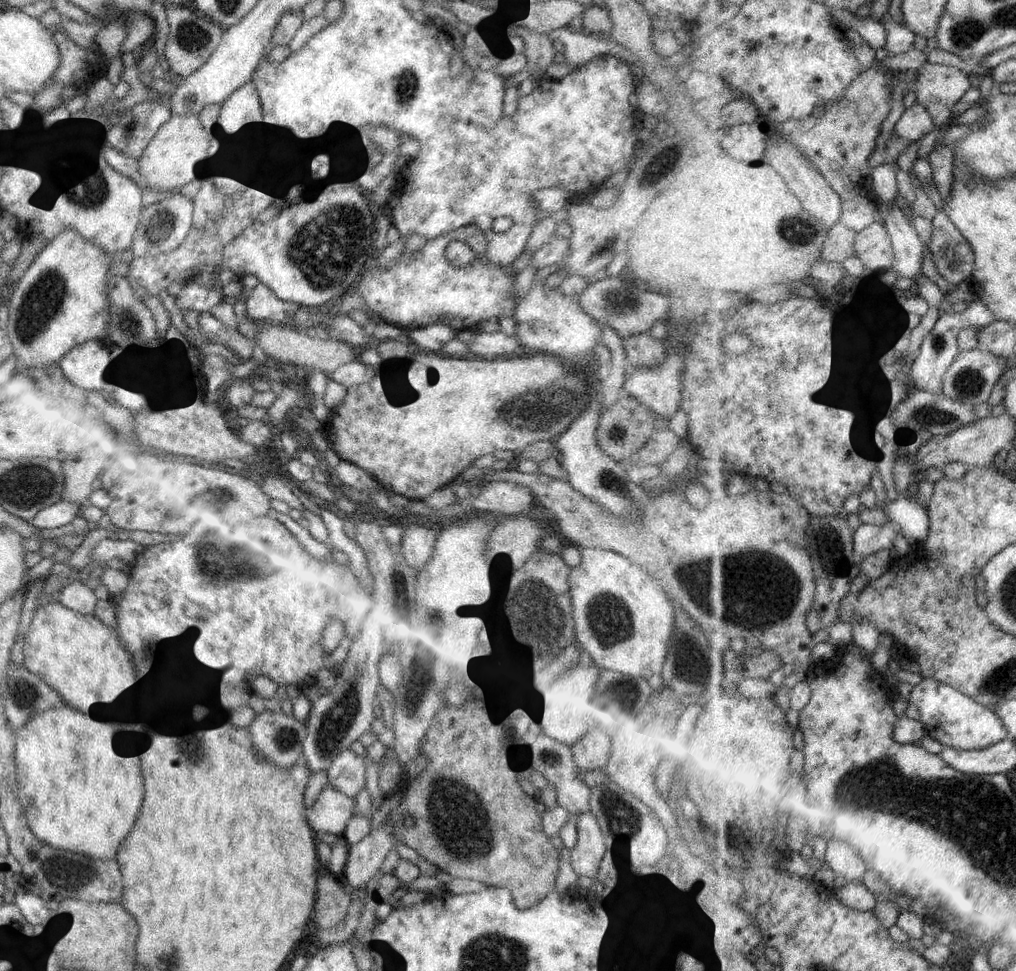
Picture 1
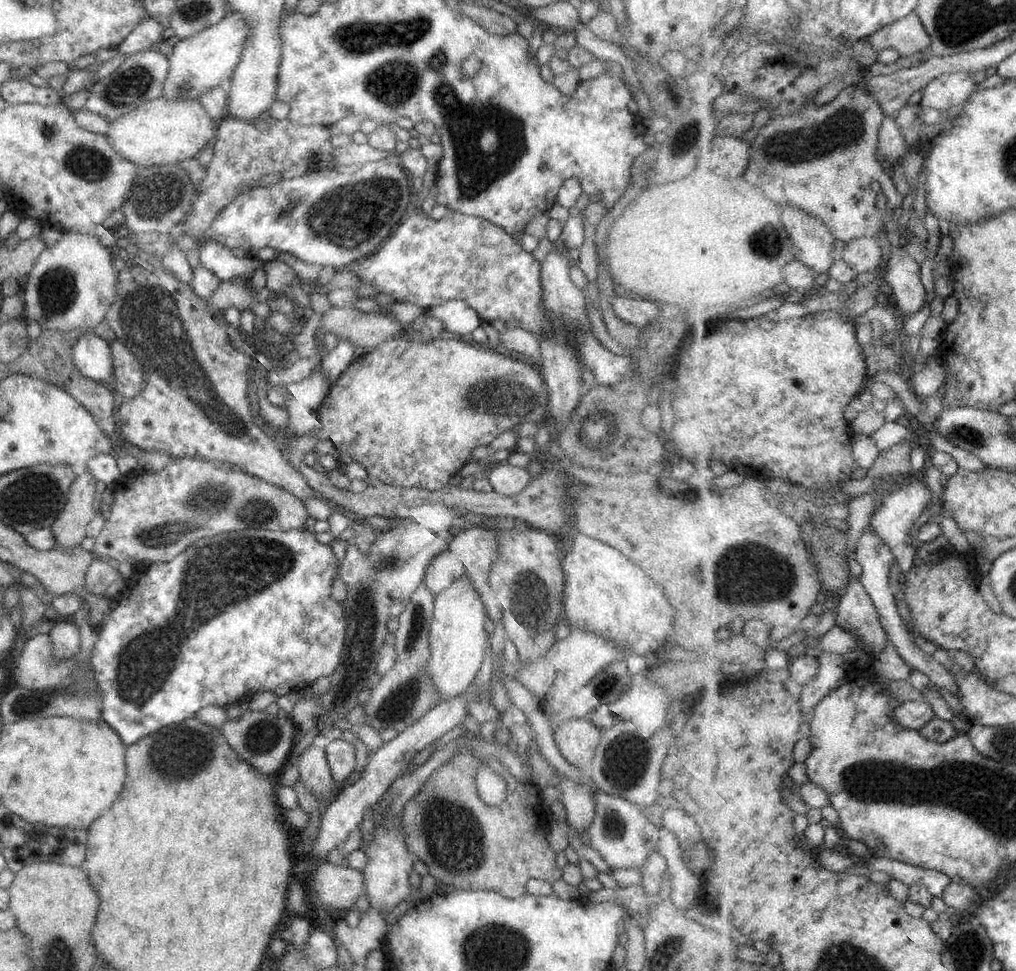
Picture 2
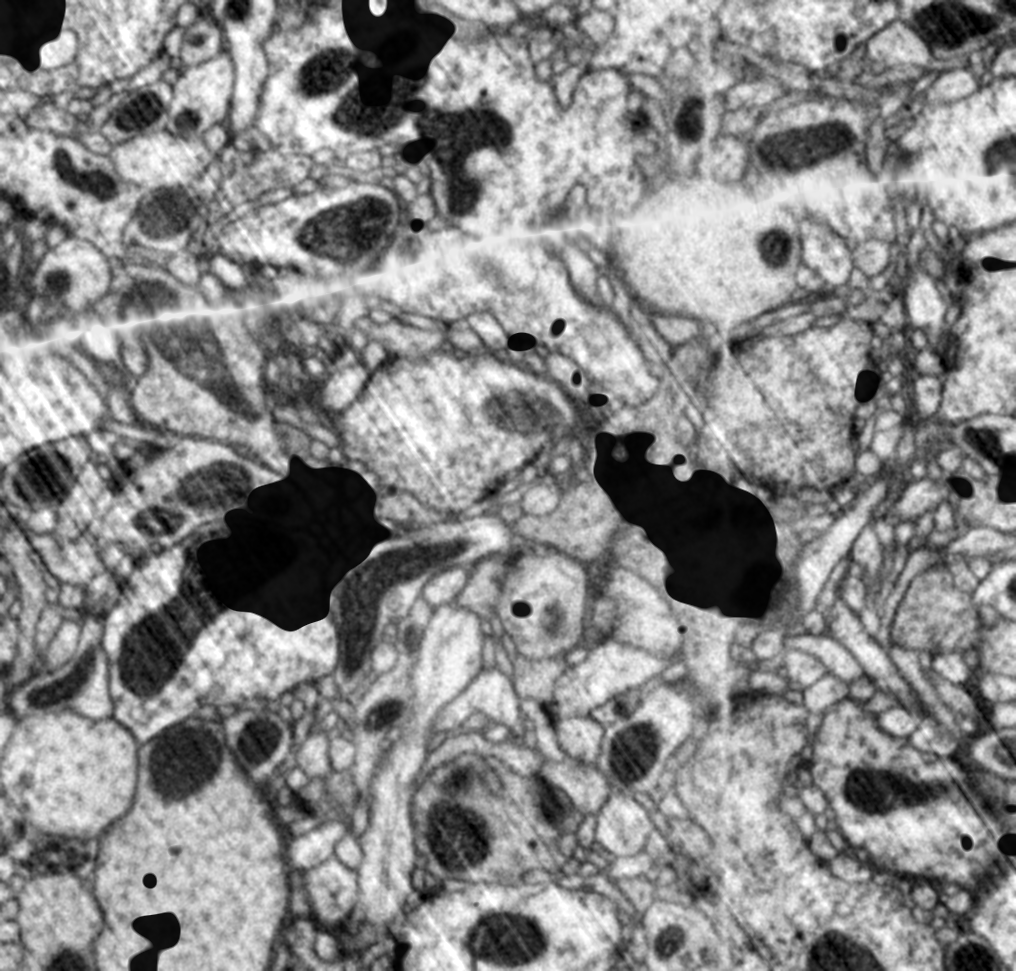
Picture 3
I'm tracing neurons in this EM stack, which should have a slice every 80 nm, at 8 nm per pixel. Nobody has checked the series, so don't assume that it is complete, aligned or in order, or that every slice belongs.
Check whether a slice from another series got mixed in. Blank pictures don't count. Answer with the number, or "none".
none

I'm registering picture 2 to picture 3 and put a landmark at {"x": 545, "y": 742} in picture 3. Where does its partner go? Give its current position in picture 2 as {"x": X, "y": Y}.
{"x": 543, "y": 743}

